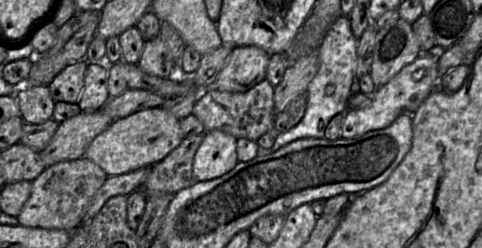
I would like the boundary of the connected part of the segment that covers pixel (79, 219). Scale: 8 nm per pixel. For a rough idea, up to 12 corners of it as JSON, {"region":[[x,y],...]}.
{"region":[[87,157],[32,181],[19,225],[75,230],[108,175]]}

